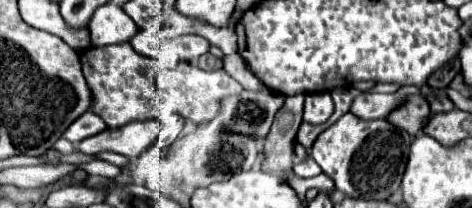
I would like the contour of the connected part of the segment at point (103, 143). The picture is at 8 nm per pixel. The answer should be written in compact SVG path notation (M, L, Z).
M147 120L139 124L127 124L127 128L107 128L105 132L97 136L89 136L73 146L75 152L81 154L95 154L115 148L115 152L127 158L135 158L157 140L159 130L161 130L159 120Z

